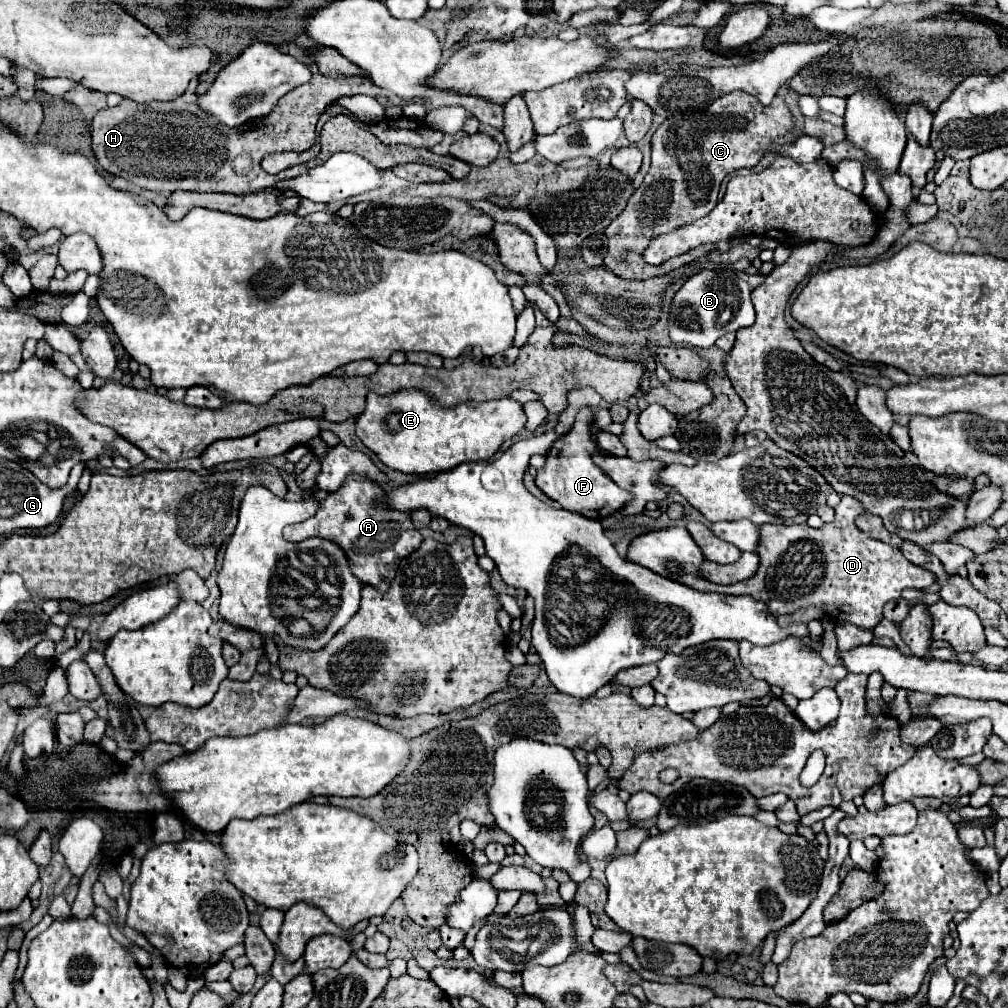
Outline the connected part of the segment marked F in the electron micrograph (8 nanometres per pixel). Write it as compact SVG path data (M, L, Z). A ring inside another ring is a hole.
M583 407L577 417L575 423L571 427L571 431L563 437L559 437L551 451L547 453L547 463L543 469L537 471L535 483L537 487L553 501L557 501L563 509L567 511L575 511L581 513L585 517L591 519L603 519L607 515L617 513L619 509L623 509L623 505L627 505L627 501L631 501L631 493L623 491L621 487L617 487L591 459L591 455L597 451L597 445L591 437L591 427L593 423L593 411L589 407ZM605 507L605 513L585 513L585 511L601 511Z

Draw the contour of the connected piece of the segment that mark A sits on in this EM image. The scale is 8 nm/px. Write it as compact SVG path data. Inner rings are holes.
M349 475L337 491L333 491L323 501L319 501L319 509L313 517L301 523L287 525L283 537L291 543L305 541L307 537L321 537L337 543L347 555L351 573L363 585L371 585L377 591L385 593L395 577L399 559L419 549L423 537L413 527L409 515L387 509L385 505L375 505L375 501L381 497L383 497L383 489L379 485L371 483L365 477Z

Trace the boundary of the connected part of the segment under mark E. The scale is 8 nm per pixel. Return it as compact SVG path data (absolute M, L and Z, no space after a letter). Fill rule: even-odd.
M399 391L397 395L367 395L367 407L357 417L357 437L371 449L387 467L401 473L441 473L465 461L491 459L503 441L511 439L525 427L521 403L511 397L485 401L479 405L463 403L447 409L435 403L423 391Z

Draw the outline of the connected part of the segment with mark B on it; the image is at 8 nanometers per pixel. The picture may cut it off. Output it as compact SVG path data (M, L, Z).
M701 271L689 277L673 297L669 337L675 343L689 343L693 347L711 347L725 333L735 333L755 323L755 309L751 303L749 283L735 271Z

